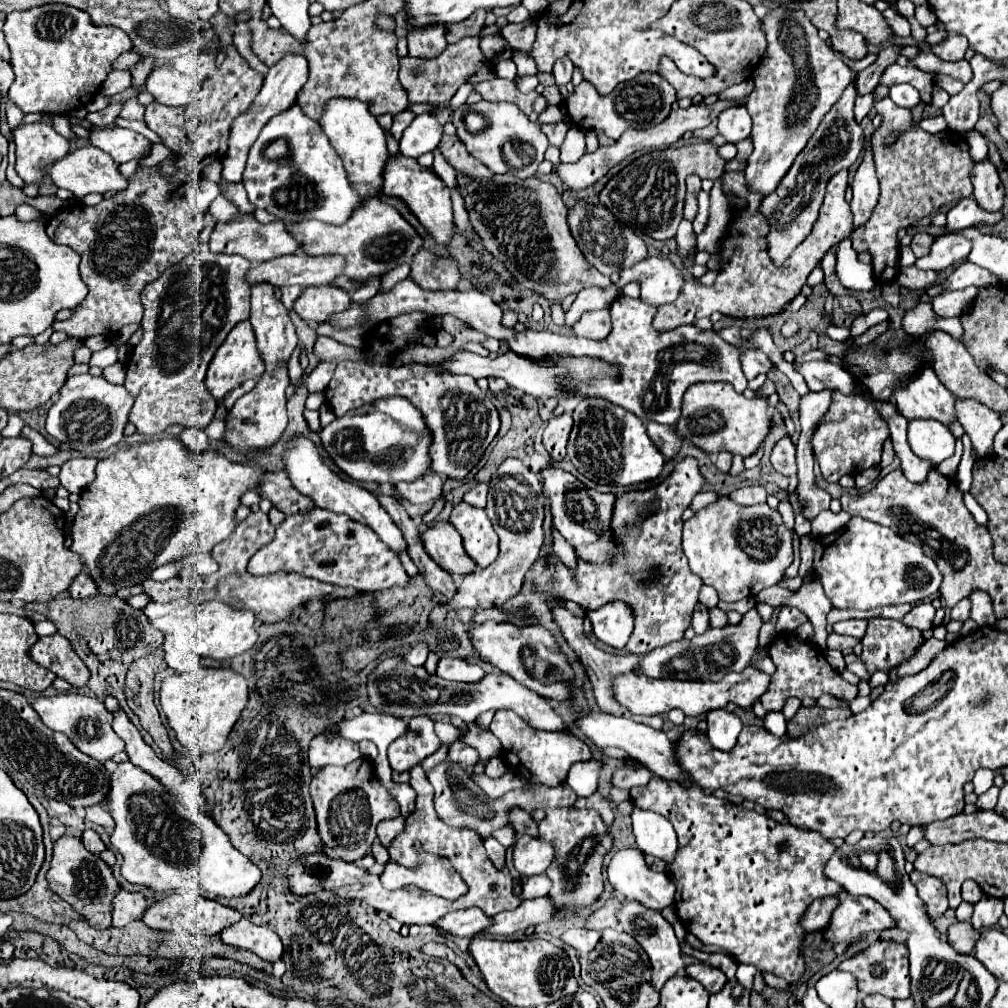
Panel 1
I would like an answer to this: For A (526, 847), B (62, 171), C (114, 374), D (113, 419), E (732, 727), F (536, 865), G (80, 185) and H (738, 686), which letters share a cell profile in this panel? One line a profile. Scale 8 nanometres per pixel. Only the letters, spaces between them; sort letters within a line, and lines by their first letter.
A F
B G
C
D
E
H

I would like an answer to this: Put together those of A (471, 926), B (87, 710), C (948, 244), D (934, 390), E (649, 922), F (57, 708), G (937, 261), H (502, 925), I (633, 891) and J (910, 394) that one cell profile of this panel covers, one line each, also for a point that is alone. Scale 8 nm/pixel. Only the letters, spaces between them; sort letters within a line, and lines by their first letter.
A
B F
C G
D J
E
H
I

